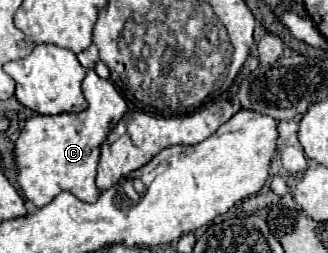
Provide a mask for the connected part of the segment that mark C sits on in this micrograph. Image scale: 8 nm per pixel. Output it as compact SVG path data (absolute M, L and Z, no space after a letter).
M88 51L78 55L78 61L88 69L82 83L88 107L84 113L63 113L60 115L34 115L26 121L20 137L16 141L16 163L18 163L18 183L26 199L36 207L48 205L58 193L70 191L80 201L94 203L100 195L96 187L96 165L100 159L100 145L108 137L110 127L126 113L126 99L110 83L94 73L94 61Z

